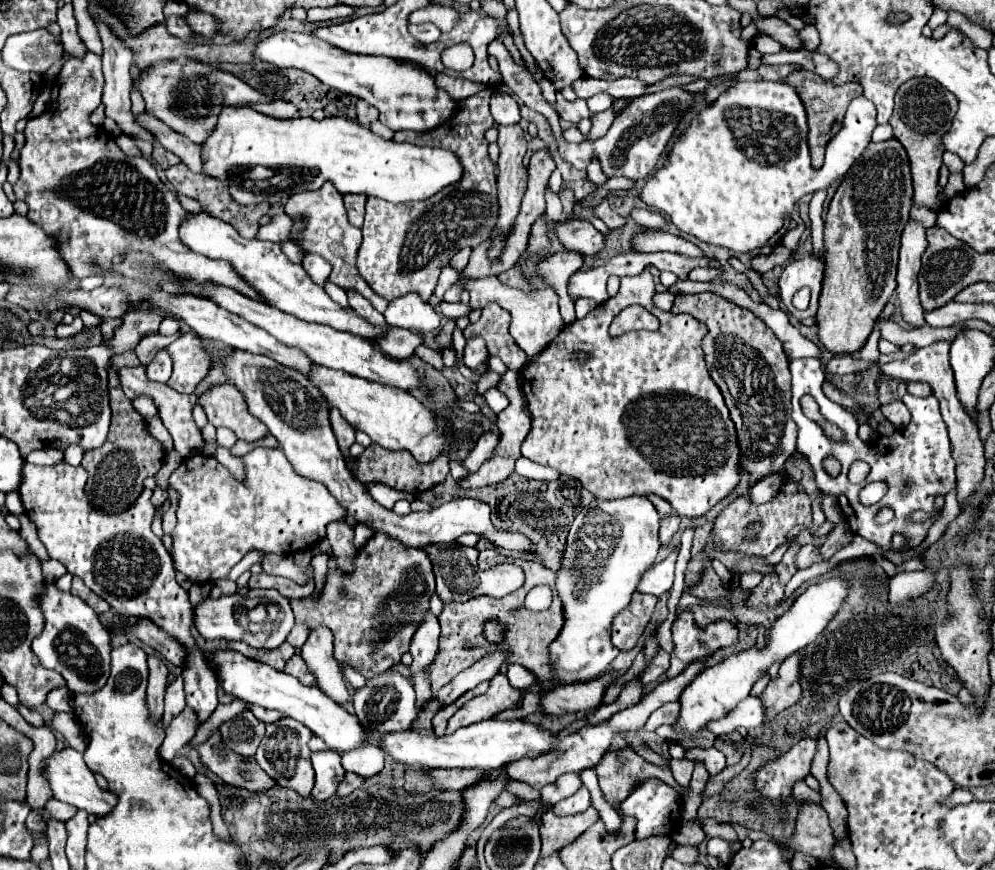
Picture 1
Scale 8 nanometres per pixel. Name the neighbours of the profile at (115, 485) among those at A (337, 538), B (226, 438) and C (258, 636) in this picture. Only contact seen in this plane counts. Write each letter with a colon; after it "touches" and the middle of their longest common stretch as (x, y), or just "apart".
A: apart
B: apart
C: apart

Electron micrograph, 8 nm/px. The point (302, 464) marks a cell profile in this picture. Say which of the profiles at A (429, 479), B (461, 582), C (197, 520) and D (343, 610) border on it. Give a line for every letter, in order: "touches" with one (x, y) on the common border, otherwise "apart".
A: touches (357, 478)
B: touches (435, 543)
C: touches (315, 480)
D: touches (396, 539)

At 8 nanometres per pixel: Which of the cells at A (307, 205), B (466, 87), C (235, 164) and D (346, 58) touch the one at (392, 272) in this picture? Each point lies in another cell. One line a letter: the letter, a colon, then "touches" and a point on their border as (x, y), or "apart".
A: touches (362, 276)
B: touches (472, 95)
C: touches (441, 189)
D: touches (435, 127)

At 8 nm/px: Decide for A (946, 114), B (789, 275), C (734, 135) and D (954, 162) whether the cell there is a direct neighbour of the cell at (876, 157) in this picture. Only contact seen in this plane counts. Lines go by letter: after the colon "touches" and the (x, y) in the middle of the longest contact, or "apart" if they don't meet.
A: touches (909, 166)
B: touches (822, 286)
C: touches (856, 160)
D: apart

